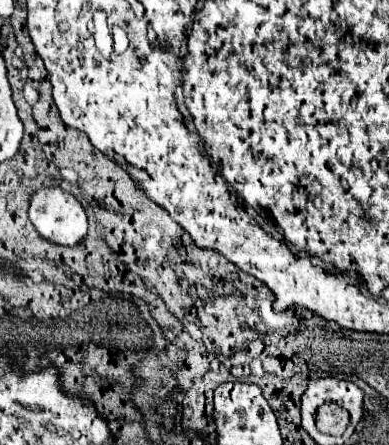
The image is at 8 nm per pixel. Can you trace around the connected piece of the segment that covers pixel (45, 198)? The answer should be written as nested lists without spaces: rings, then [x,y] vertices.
[[[43,186],[43,188],[35,190],[29,198],[27,214],[29,214],[33,228],[39,232],[39,236],[53,242],[53,244],[73,248],[85,240],[87,230],[89,230],[87,212],[85,212],[83,204],[71,192],[65,192],[59,186]]]

